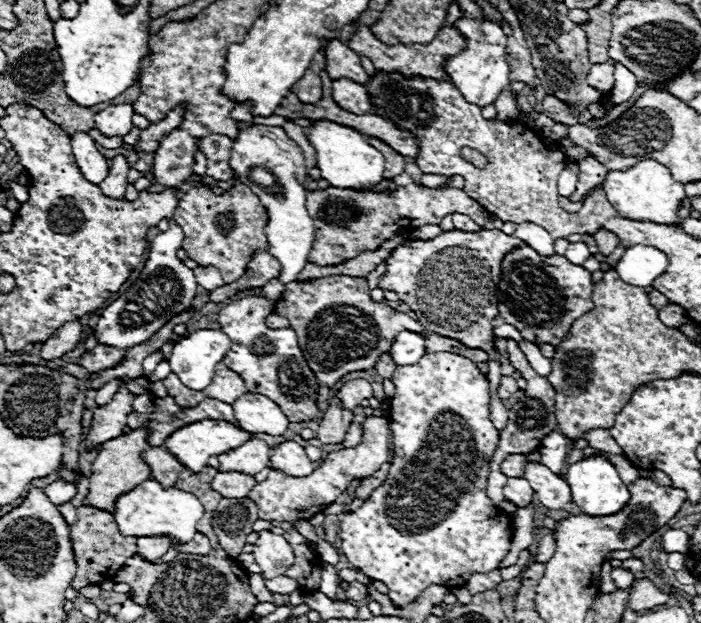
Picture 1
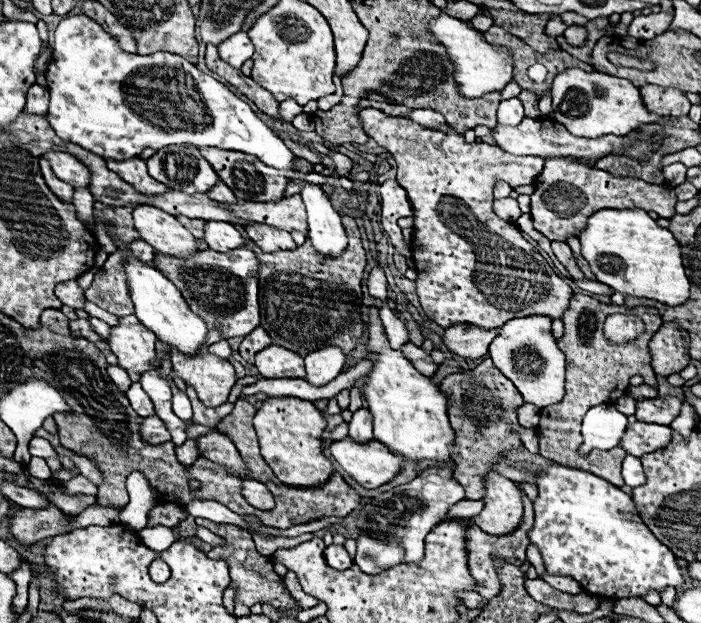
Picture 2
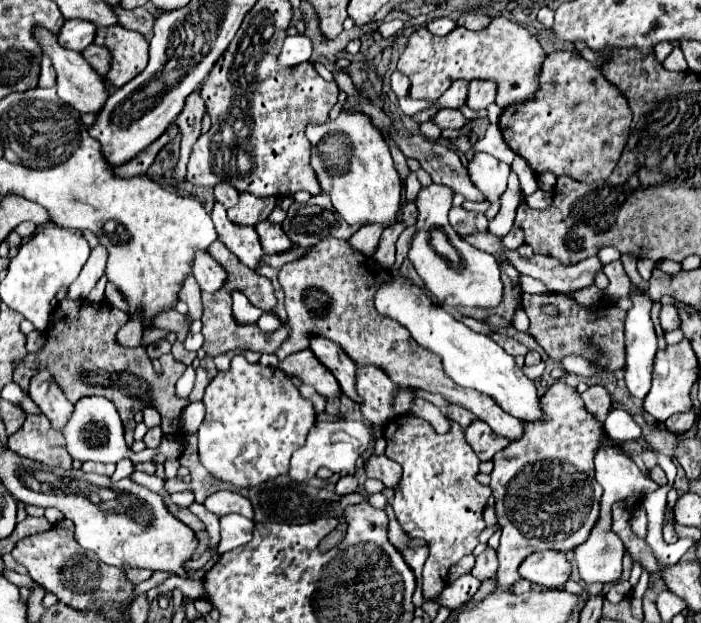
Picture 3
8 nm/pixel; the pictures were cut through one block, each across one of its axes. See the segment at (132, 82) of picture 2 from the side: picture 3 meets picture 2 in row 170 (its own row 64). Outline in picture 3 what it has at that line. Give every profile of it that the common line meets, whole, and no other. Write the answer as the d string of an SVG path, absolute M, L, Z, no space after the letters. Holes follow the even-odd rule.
M304 34L288 36L284 40L284 48L280 52L280 64L296 66L302 62L308 62L312 56L312 40Z

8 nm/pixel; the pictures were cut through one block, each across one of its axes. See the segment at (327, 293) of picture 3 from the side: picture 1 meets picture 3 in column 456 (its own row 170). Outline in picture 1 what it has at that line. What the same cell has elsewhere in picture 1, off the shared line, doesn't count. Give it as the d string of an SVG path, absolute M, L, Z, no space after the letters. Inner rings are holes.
M368 138L368 144L376 146L382 154L384 154L384 160L386 160L386 170L384 170L384 176L386 178L394 178L396 174L402 174L404 168L406 168L406 160L402 154L398 154L396 150L392 150L388 144L384 144L382 140L378 138Z

